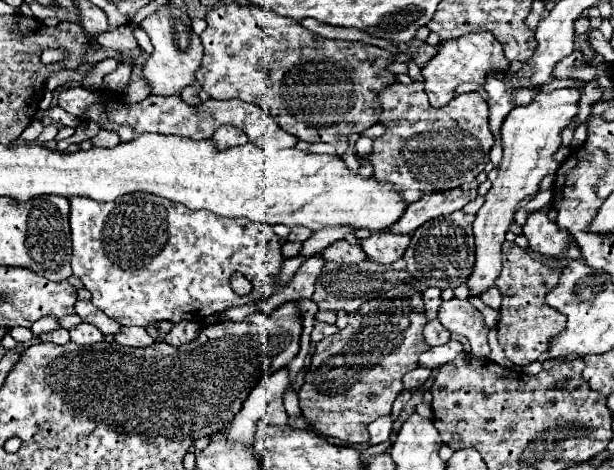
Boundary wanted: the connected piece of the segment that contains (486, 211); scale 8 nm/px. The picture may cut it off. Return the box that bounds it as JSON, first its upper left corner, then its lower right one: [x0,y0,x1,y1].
[466,80,584,296]

